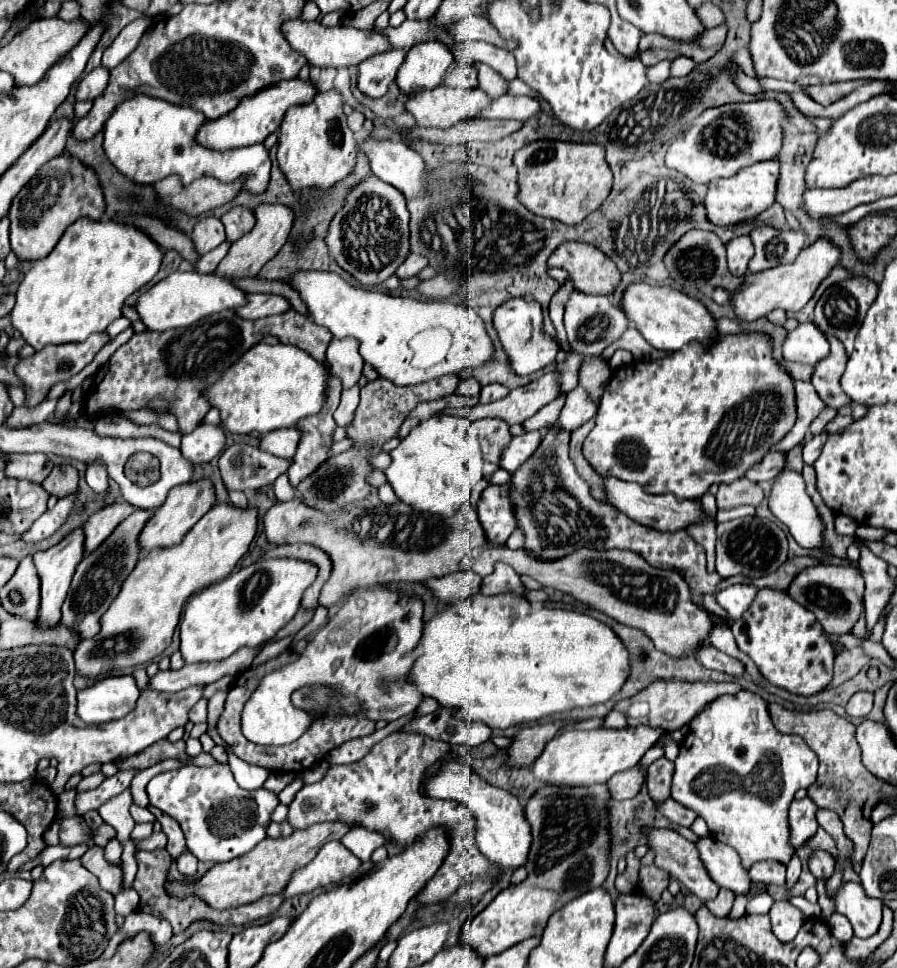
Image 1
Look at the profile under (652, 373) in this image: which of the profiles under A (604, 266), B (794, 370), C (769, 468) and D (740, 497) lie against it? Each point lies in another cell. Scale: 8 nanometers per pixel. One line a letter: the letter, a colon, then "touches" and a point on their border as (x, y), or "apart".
A: apart
B: touches (784, 370)
C: touches (756, 463)
D: touches (732, 481)

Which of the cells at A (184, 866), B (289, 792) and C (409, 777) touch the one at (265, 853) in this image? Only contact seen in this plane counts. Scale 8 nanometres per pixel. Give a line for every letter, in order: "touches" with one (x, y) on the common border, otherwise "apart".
A: touches (191, 880)
B: apart
C: touches (327, 821)

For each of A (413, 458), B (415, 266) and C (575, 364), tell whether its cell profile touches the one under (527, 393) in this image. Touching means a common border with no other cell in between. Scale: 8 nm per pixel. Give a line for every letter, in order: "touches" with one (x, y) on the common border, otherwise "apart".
A: touches (458, 416)
B: apart
C: touches (555, 380)

